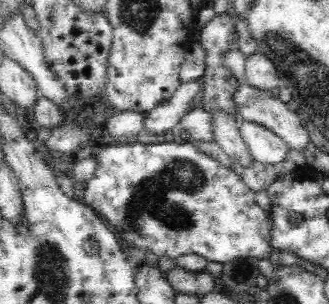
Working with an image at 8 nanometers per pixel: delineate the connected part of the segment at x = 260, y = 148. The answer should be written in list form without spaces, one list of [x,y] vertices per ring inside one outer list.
[[[240,121],[239,131],[242,140],[246,143],[248,154],[254,161],[277,164],[286,158],[291,149],[285,140],[264,125]]]

